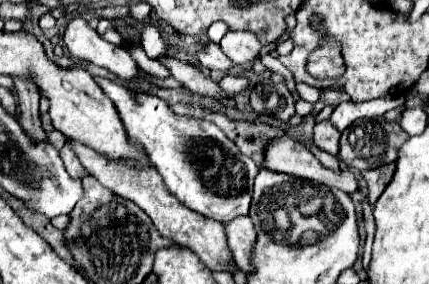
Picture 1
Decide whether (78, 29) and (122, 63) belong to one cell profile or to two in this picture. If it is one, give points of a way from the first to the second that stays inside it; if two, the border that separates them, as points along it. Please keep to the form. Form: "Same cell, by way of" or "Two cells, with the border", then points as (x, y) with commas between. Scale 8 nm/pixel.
Same cell, by way of (118, 60)

